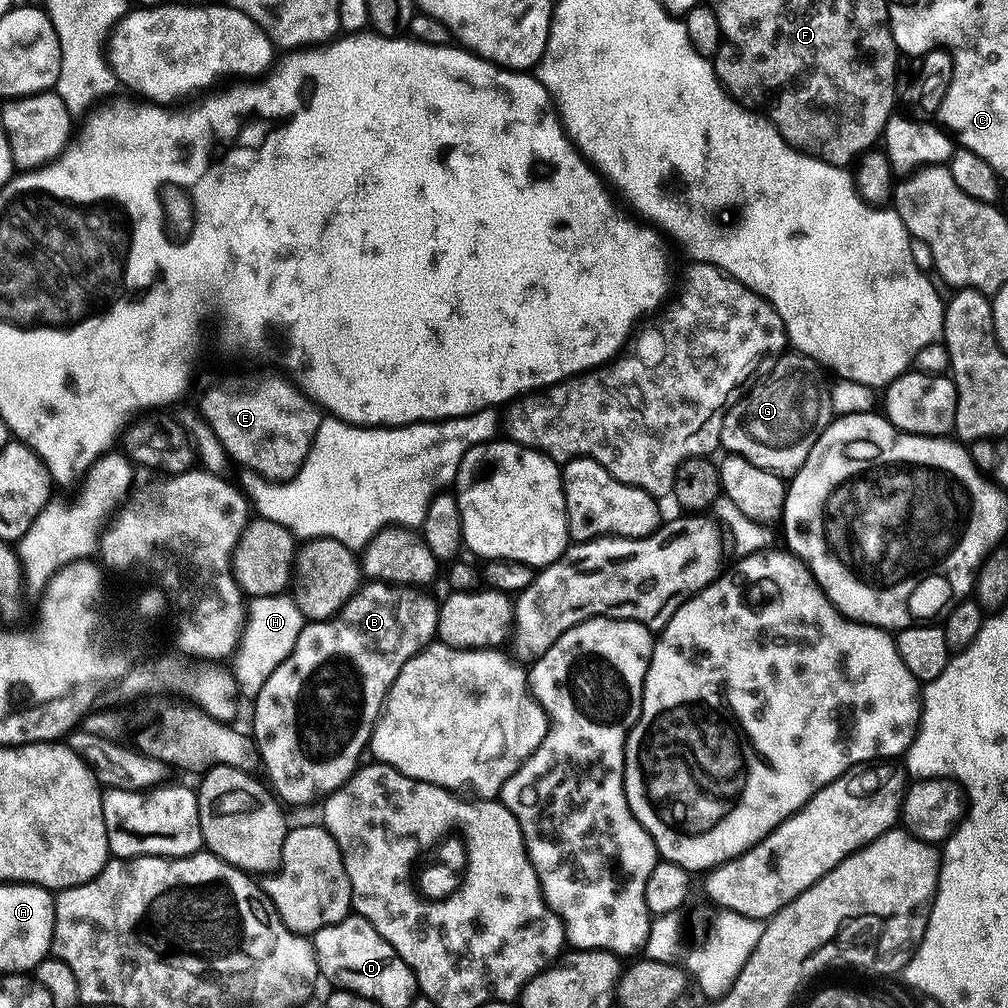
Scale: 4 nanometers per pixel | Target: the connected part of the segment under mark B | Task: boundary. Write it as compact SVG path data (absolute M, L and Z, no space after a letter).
M365 583L335 618L305 623L294 650L266 678L266 686L254 698L256 709L252 712L250 732L258 760L264 763L267 783L285 805L308 804L315 796L327 797L356 771L358 754L369 747L380 709L402 666L433 643L436 636L440 610L437 601L424 594L411 586Z

